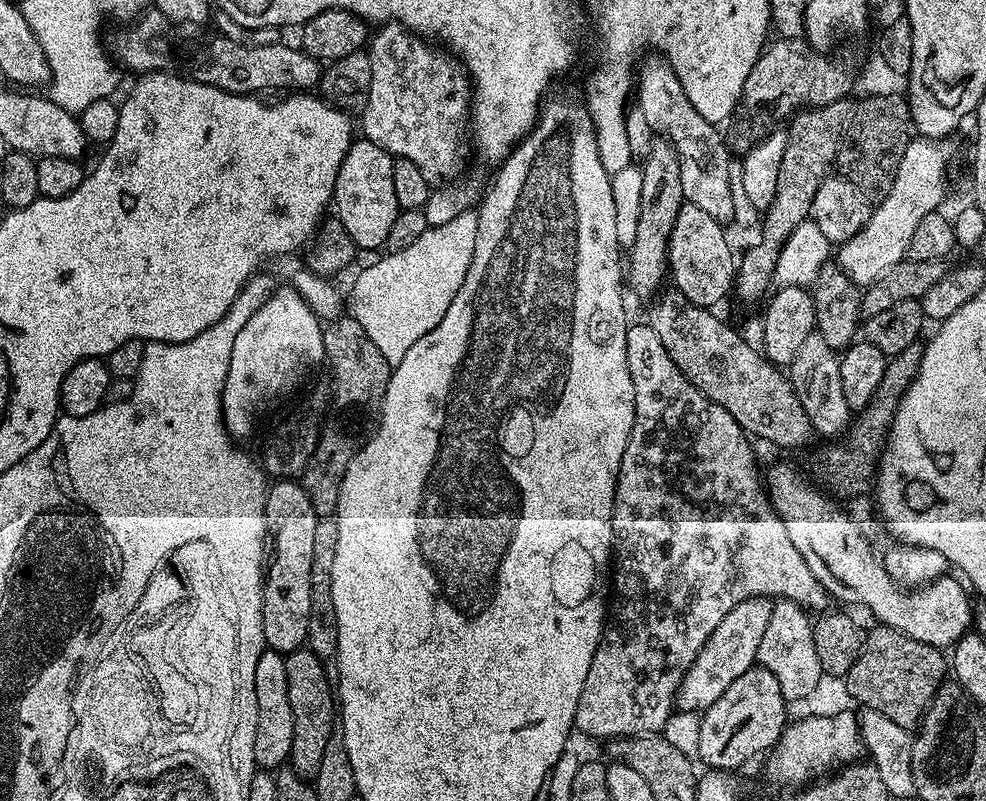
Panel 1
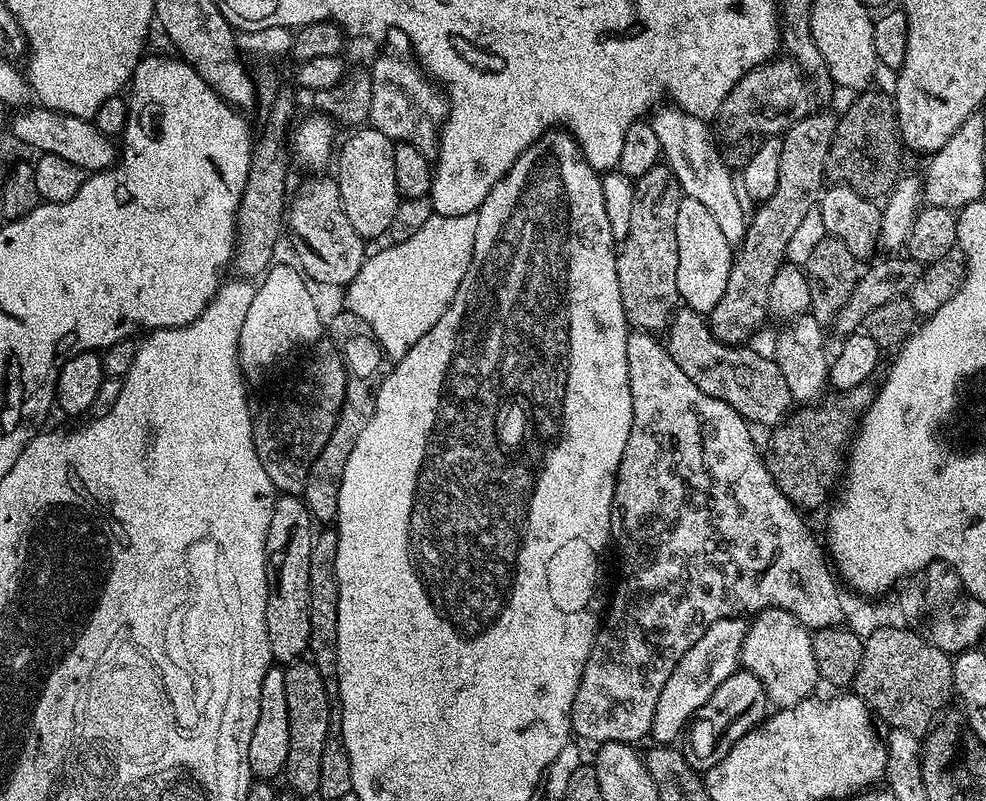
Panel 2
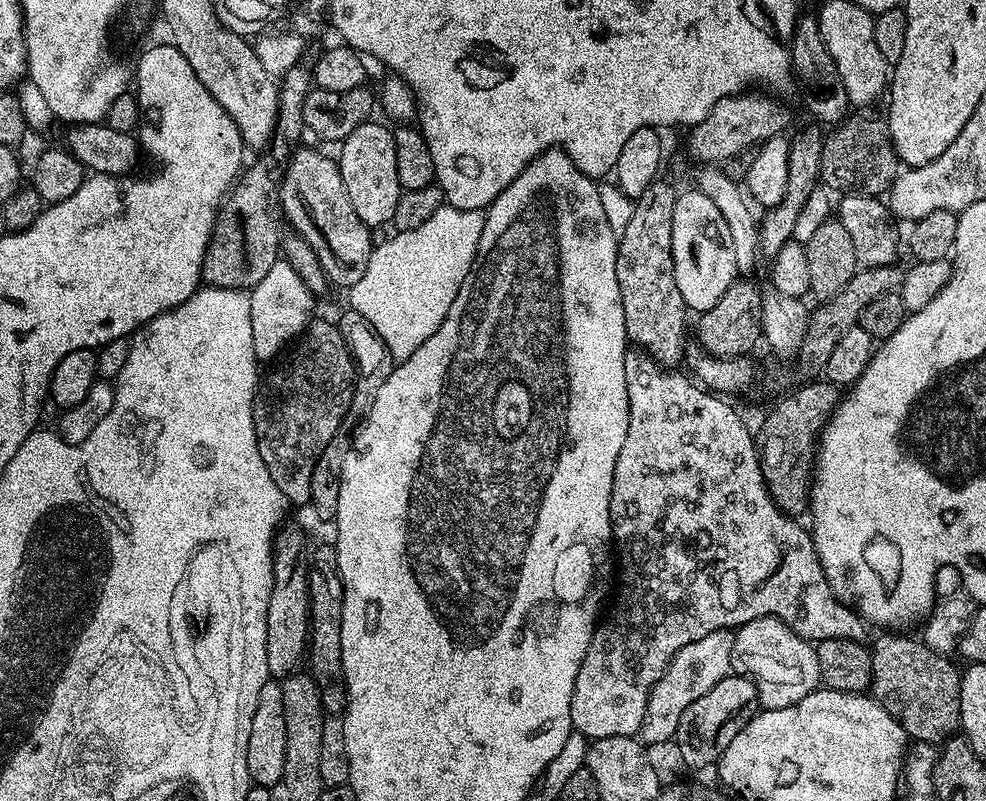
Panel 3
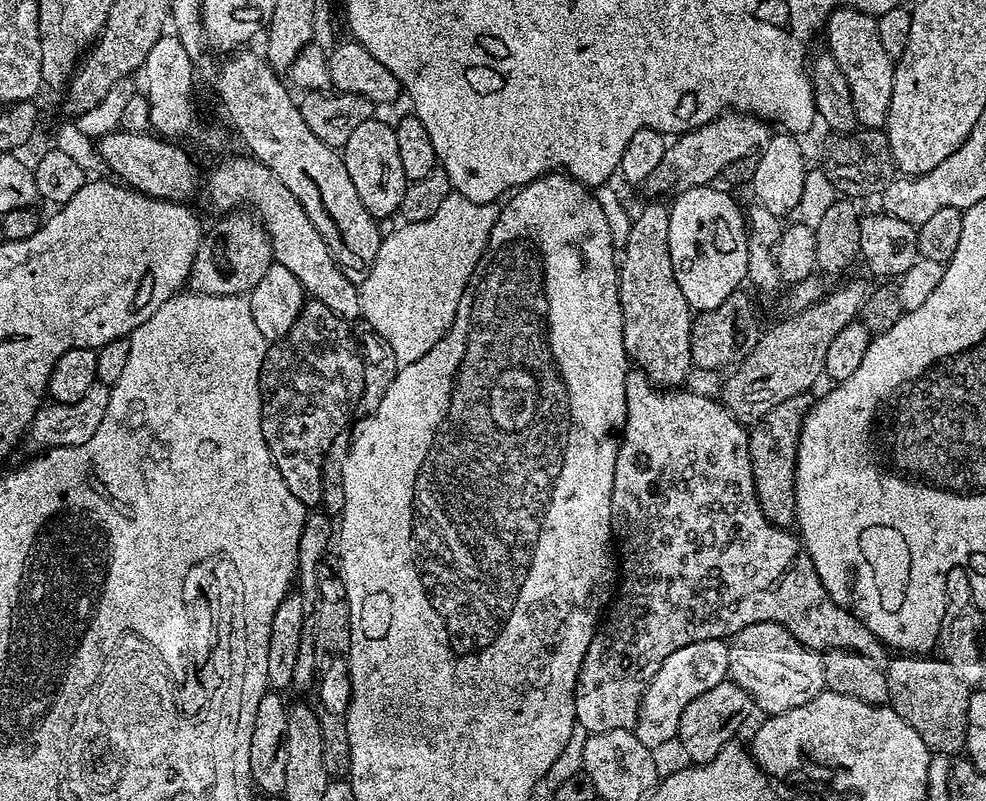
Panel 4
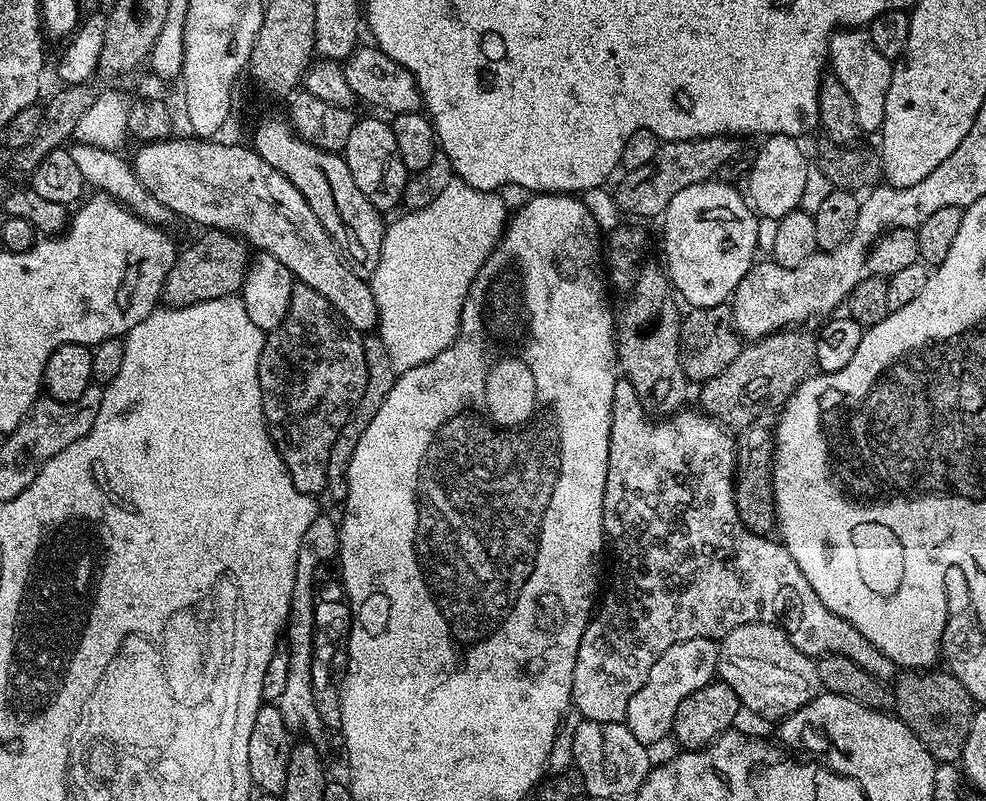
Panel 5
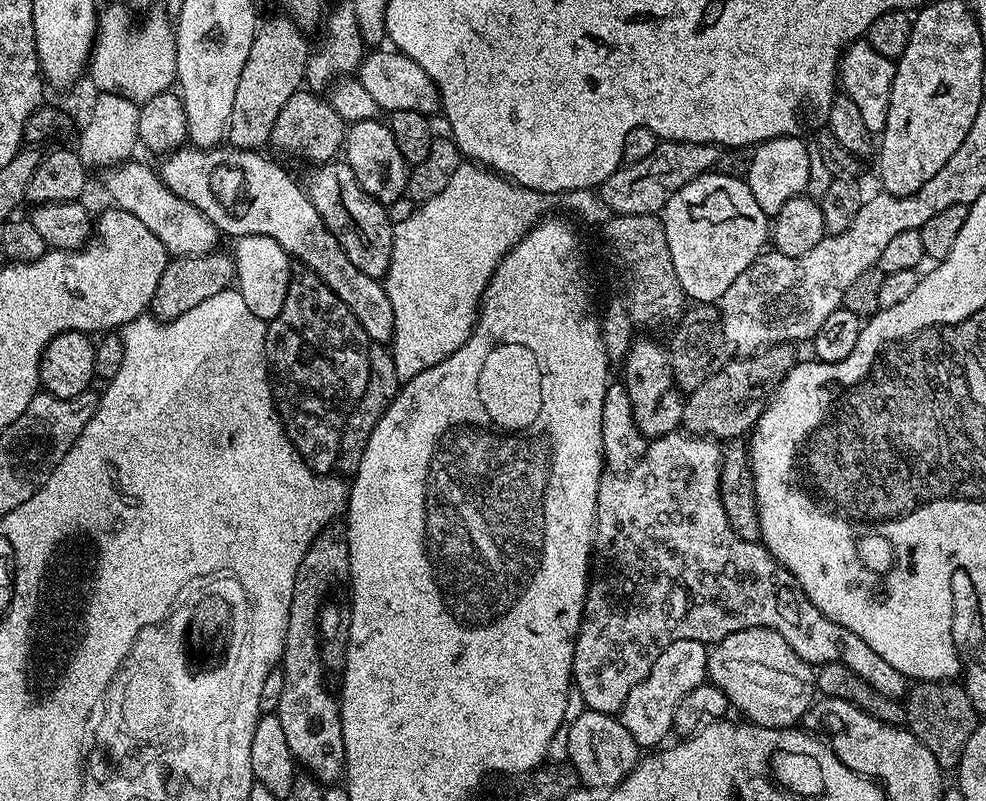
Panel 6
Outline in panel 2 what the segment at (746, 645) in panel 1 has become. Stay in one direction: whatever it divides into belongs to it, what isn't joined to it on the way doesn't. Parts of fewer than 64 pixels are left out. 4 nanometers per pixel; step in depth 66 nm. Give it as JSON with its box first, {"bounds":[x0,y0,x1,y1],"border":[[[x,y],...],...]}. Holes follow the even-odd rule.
{"bounds":[650,618,749,745],"border":[[[725,618],[714,622],[706,634],[702,634],[702,638],[698,638],[698,642],[694,642],[686,654],[682,654],[682,662],[674,666],[674,674],[670,674],[662,694],[658,696],[650,733],[657,745],[671,745],[679,736],[681,739],[682,733],[696,711],[706,702],[706,698],[710,698],[710,694],[714,694],[714,690],[718,690],[718,686],[722,686],[722,682],[726,682],[726,678],[738,670],[742,642],[748,633],[748,626],[749,621],[744,618]]]}

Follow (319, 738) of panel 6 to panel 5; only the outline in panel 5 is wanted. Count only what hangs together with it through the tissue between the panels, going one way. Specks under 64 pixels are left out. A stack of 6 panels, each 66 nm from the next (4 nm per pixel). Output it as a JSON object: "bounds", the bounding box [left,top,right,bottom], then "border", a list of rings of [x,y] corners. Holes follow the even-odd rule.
{"bounds":[278,514,340,738],"border":[[[317,514],[314,522],[306,534],[302,534],[302,546],[296,563],[296,577],[294,578],[294,590],[292,591],[292,605],[288,611],[288,622],[286,625],[286,647],[290,654],[290,675],[286,678],[286,691],[278,701],[280,712],[288,723],[293,733],[305,732],[305,737],[316,738],[324,728],[324,720],[320,717],[320,708],[316,705],[316,692],[312,689],[312,668],[314,669],[314,645],[312,635],[316,633],[314,626],[314,606],[316,605],[316,571],[323,566],[327,560],[335,561],[340,550],[340,530],[337,521],[331,520],[324,514]]]}

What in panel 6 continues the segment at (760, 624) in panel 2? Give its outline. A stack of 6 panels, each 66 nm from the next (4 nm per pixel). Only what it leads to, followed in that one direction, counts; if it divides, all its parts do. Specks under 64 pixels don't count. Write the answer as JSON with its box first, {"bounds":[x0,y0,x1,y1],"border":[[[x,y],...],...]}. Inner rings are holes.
{"bounds":[707,628,817,728],"border":[[[747,628],[738,630],[726,638],[711,645],[708,653],[707,679],[722,694],[726,694],[729,705],[741,712],[745,721],[763,728],[795,728],[807,717],[809,708],[817,699],[816,673],[813,665],[807,664],[794,650],[790,650],[790,642],[769,628]]]}

